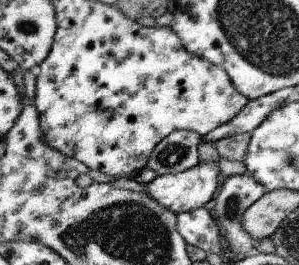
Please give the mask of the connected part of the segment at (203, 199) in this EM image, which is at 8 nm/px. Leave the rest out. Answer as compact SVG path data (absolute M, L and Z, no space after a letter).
M218 160L216 162L198 162L196 166L175 175L157 175L147 183L145 192L162 208L173 214L193 211L204 207L217 190Z

